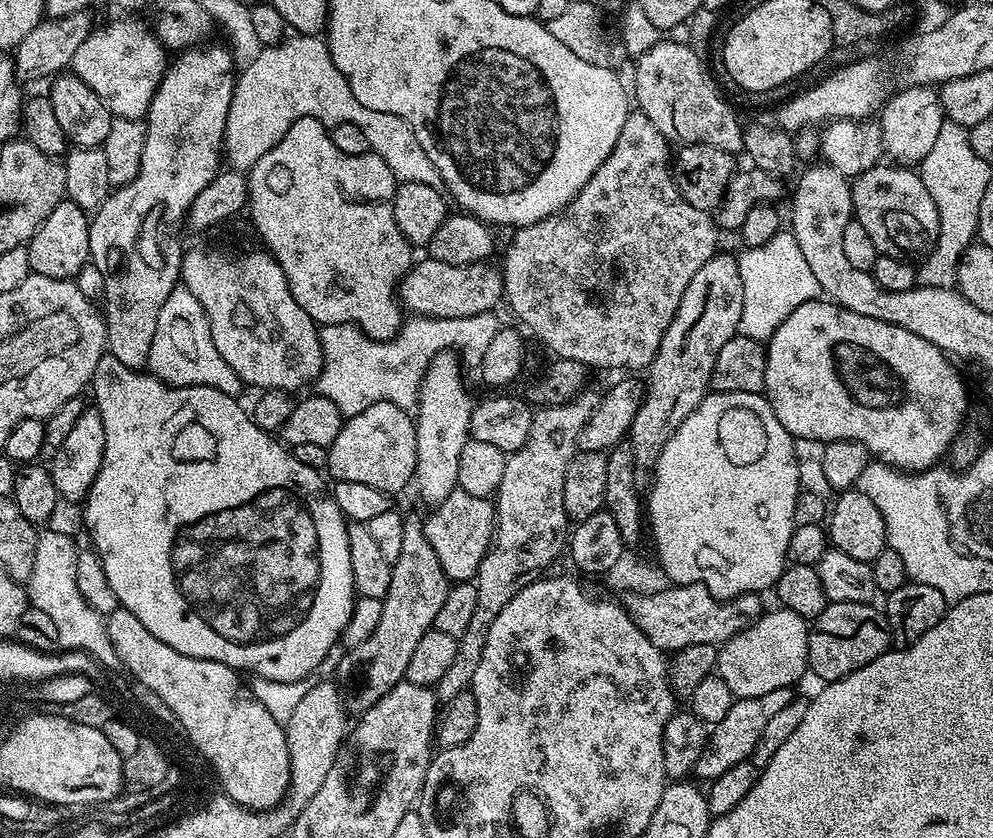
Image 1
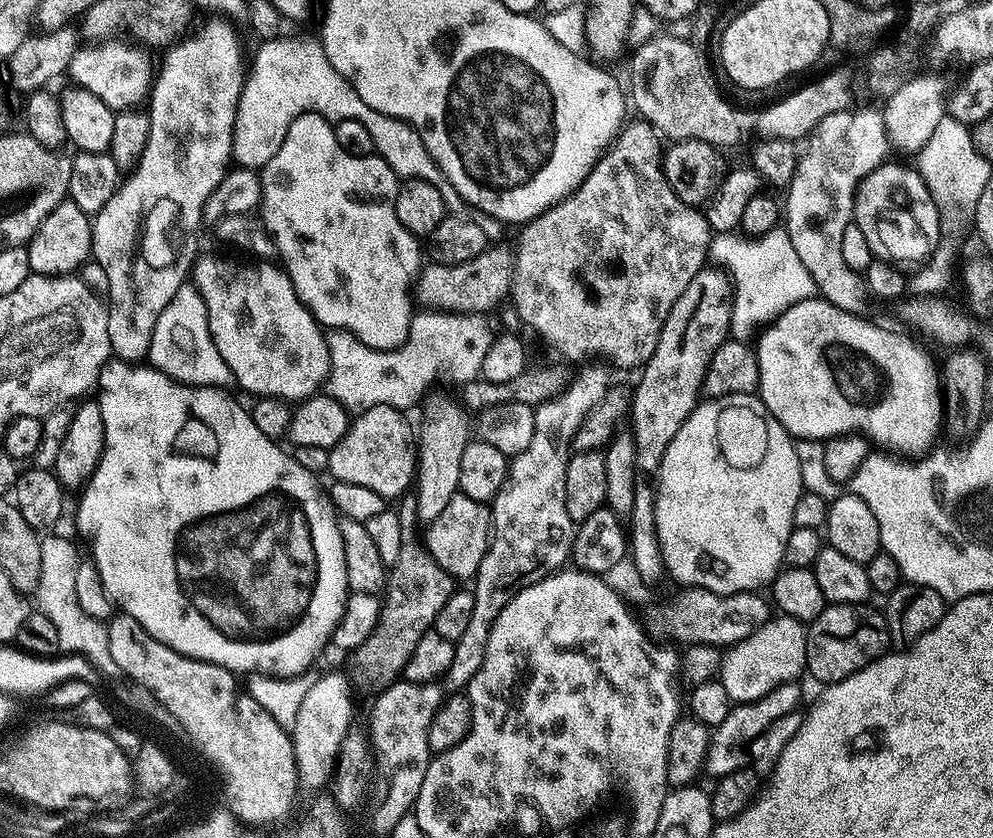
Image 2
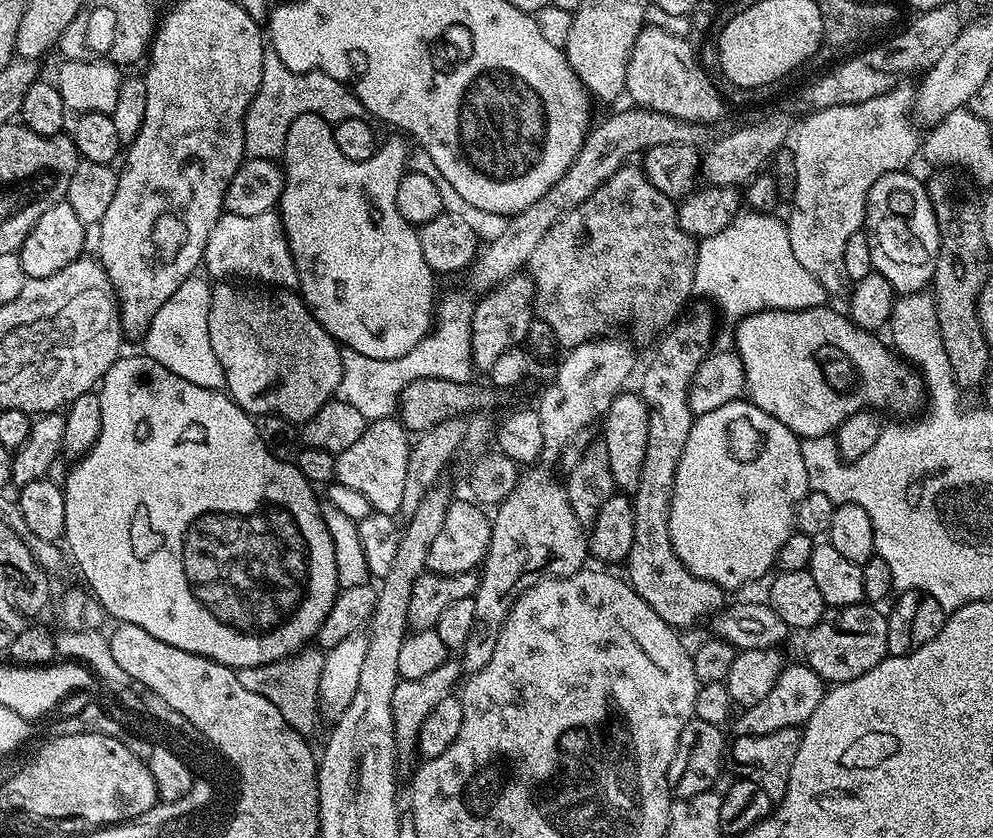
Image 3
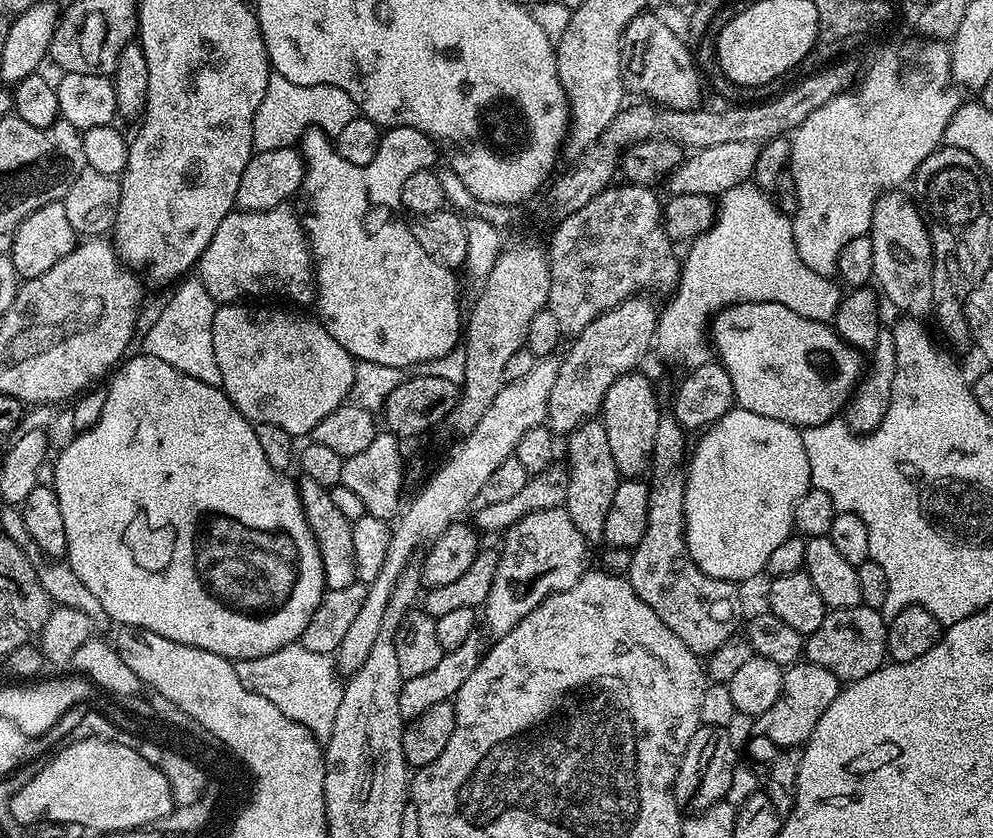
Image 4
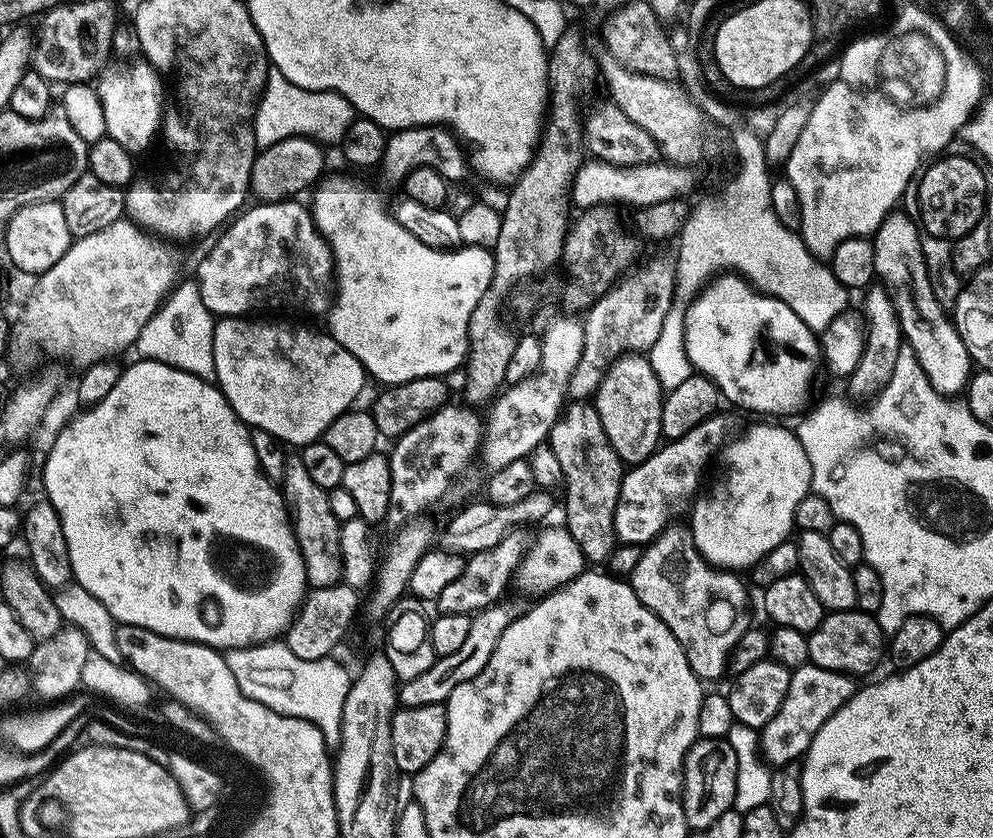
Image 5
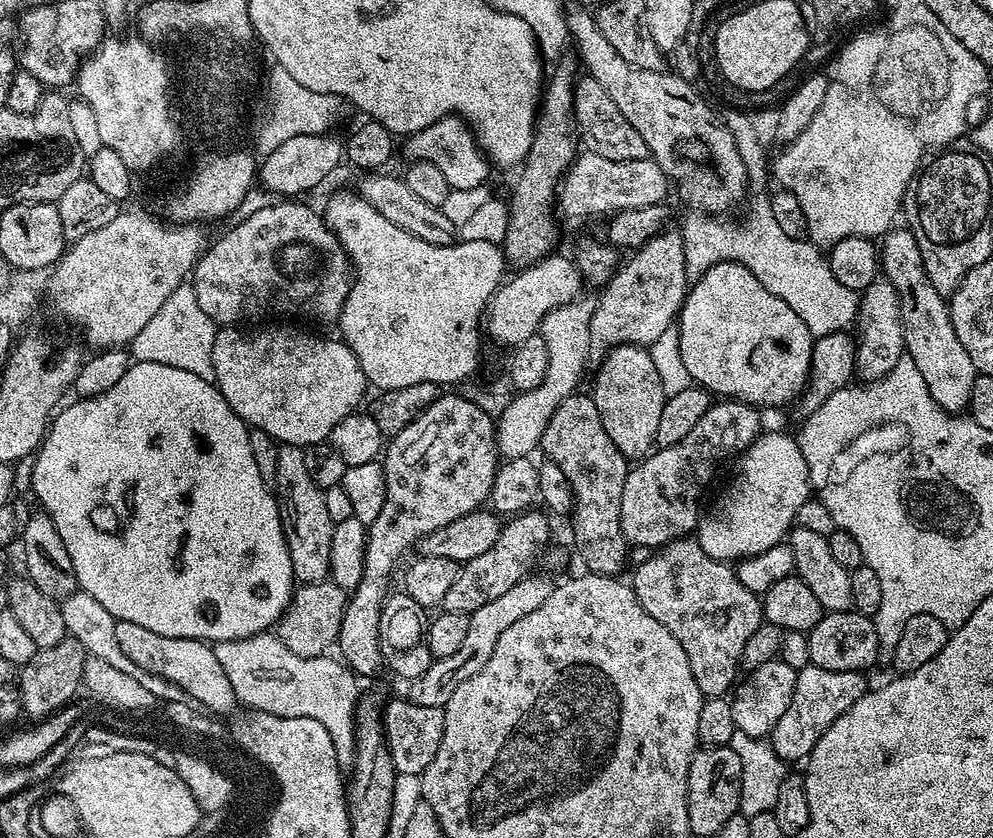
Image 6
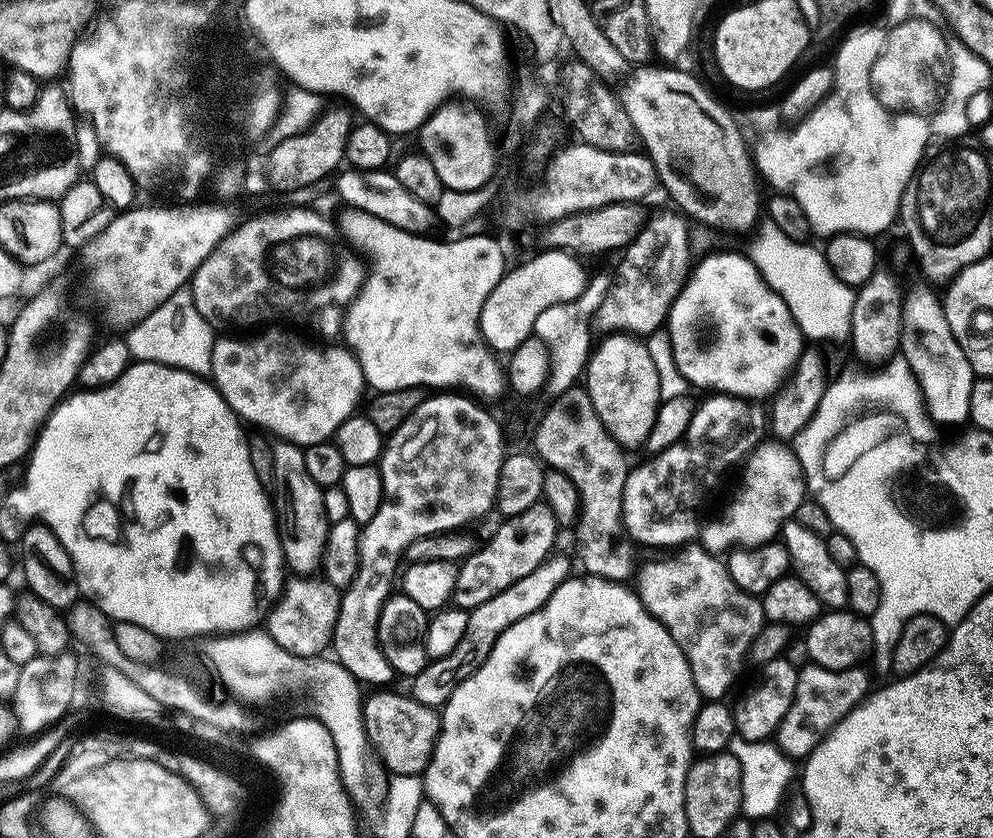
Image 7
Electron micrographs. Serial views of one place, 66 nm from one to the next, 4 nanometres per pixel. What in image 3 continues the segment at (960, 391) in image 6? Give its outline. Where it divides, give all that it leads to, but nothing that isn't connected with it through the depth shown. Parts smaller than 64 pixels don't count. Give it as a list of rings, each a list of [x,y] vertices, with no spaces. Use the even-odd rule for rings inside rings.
[[[901,170],[878,178],[878,182],[870,186],[864,211],[863,231],[870,246],[872,267],[901,297],[920,294],[931,285],[940,253],[940,231],[928,189],[923,179],[910,173]]]

